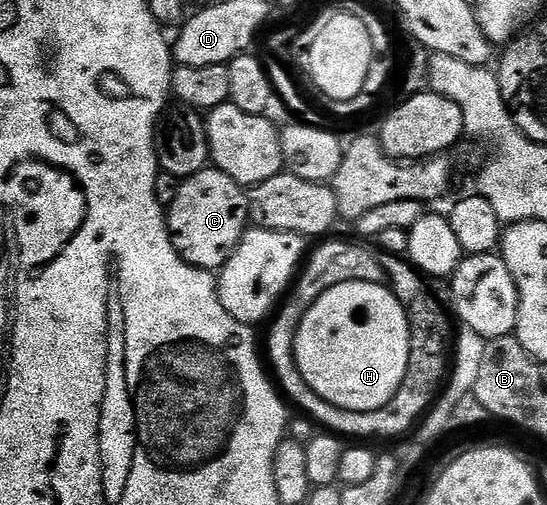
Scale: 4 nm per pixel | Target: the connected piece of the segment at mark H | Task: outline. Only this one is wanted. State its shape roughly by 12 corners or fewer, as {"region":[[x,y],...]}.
{"region":[[384,284],[322,292],[296,363],[332,408],[380,410],[408,371]]}

